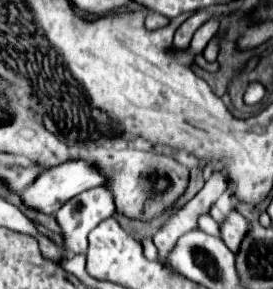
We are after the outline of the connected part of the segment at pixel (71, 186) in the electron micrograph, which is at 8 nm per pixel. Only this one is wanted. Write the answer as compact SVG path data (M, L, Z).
M71 159L71 161L65 161L57 167L51 167L47 171L43 171L37 177L37 181L21 193L21 199L23 199L25 205L35 207L43 213L57 213L71 197L75 197L81 191L87 191L91 187L105 185L105 183L107 183L107 175L103 171L99 171L99 167L95 167L95 163L89 163L87 159Z

